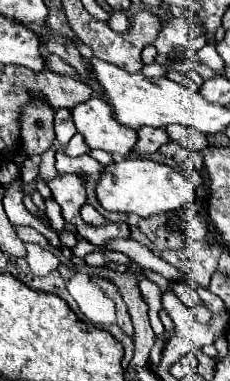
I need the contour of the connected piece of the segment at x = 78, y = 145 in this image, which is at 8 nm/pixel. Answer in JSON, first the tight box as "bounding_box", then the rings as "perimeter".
{"bounding_box":[64,135,90,157],"perimeter":[[[74,135],[70,139],[70,143],[64,147],[64,153],[66,155],[72,155],[72,157],[80,157],[80,155],[88,155],[90,153],[90,147],[86,147],[86,141],[82,139],[82,135]]]}

